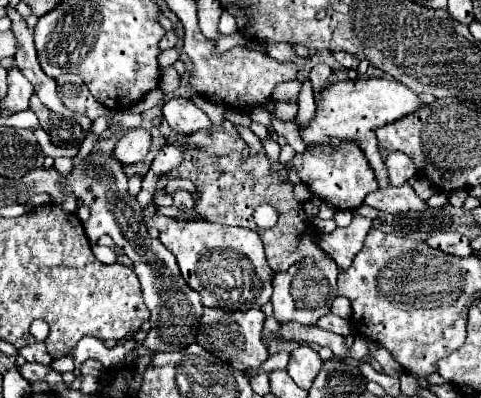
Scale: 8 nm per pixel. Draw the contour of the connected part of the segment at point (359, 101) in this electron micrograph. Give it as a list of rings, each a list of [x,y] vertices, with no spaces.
[[[367,78],[367,80],[345,80],[345,82],[335,82],[329,84],[321,90],[315,118],[309,124],[299,126],[299,134],[307,146],[315,144],[339,144],[339,142],[353,142],[357,144],[371,168],[377,174],[379,188],[389,186],[389,176],[387,168],[383,164],[383,158],[379,152],[378,141],[375,135],[377,128],[391,124],[399,120],[405,114],[411,114],[421,106],[417,94],[409,90],[407,86],[395,82],[395,80],[385,80],[385,78]]]

